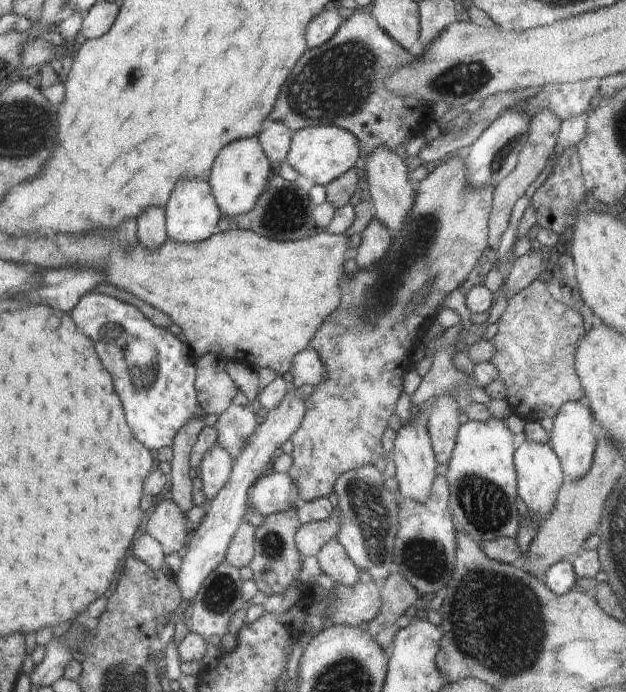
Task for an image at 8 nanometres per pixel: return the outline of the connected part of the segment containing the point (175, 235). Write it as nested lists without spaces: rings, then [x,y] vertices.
[[[184,178],[176,182],[165,204],[167,238],[184,244],[196,244],[210,238],[220,220],[220,206],[216,204],[209,178]]]

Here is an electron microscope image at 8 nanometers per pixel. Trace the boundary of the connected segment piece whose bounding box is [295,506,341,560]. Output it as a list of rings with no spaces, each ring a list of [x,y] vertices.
[[[337,506],[324,521],[304,524],[296,534],[296,545],[302,559],[318,555],[324,544],[337,539],[341,528],[341,509]]]

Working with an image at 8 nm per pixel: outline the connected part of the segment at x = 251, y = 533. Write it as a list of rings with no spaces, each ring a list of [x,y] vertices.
[[[243,521],[240,524],[227,549],[225,557],[227,564],[238,569],[249,567],[254,555],[255,533],[255,528],[247,522]]]

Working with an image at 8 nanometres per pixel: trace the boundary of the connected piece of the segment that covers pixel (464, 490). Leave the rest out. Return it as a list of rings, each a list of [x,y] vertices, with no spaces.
[[[492,417],[487,422],[468,421],[458,428],[456,445],[444,476],[449,486],[453,524],[476,543],[501,537],[516,538],[520,517],[516,506],[515,451],[513,434],[504,421]]]

